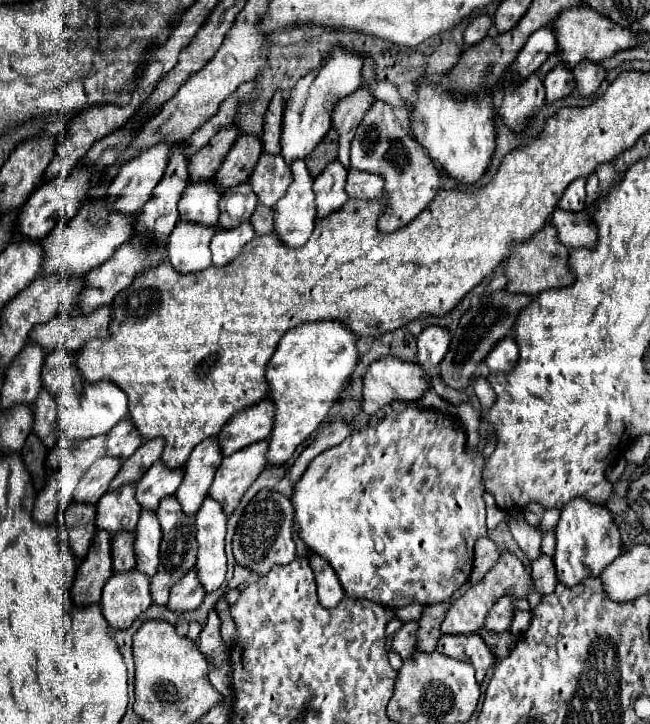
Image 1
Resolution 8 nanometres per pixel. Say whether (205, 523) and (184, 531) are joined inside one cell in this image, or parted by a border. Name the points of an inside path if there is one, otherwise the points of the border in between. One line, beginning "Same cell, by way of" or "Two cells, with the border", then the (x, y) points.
Two cells, with the border (195, 516), (195, 536), (196, 541), (198, 542), (195, 568)

